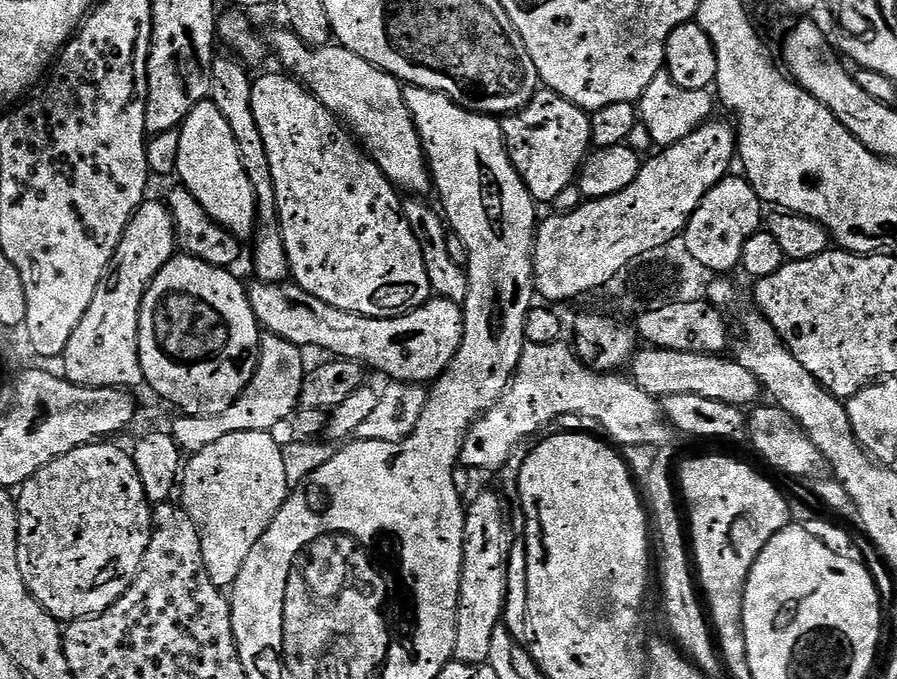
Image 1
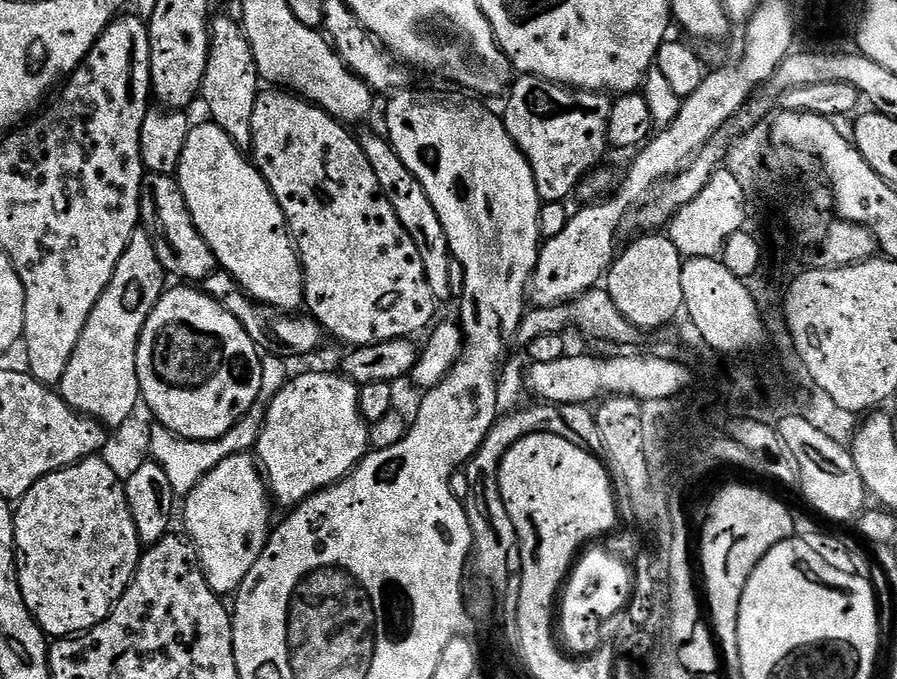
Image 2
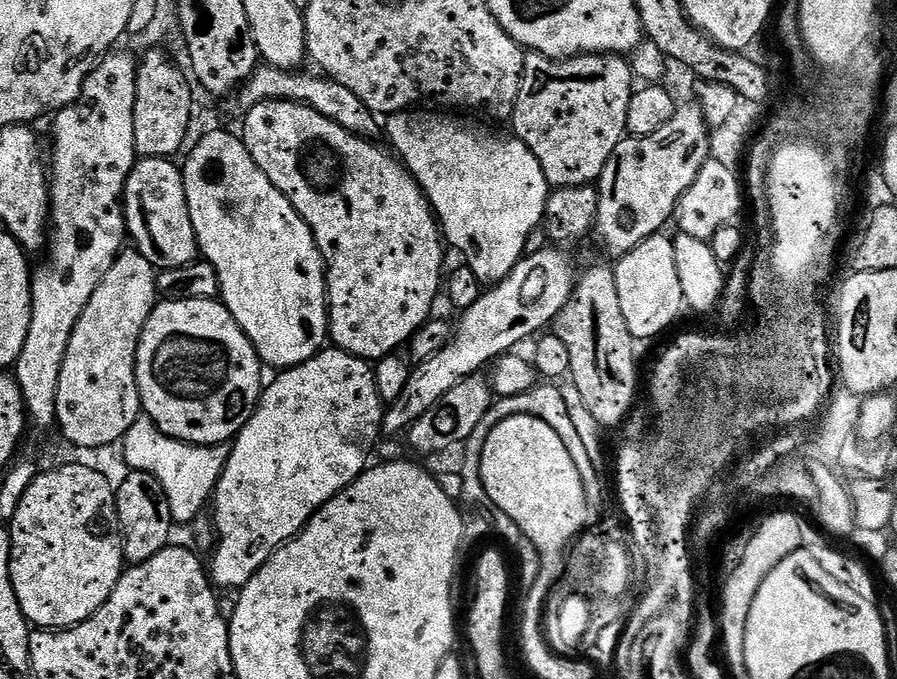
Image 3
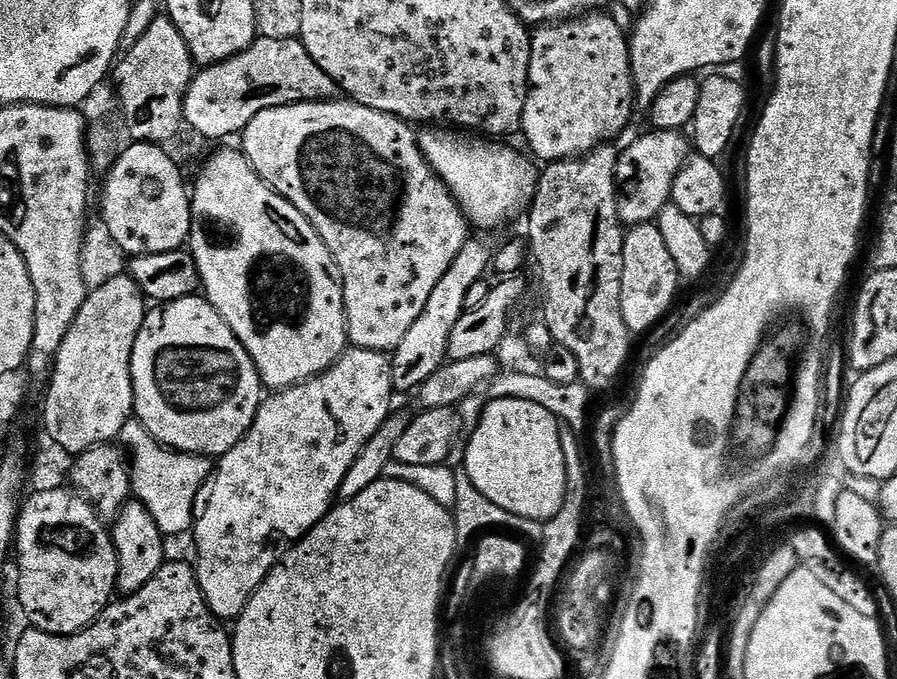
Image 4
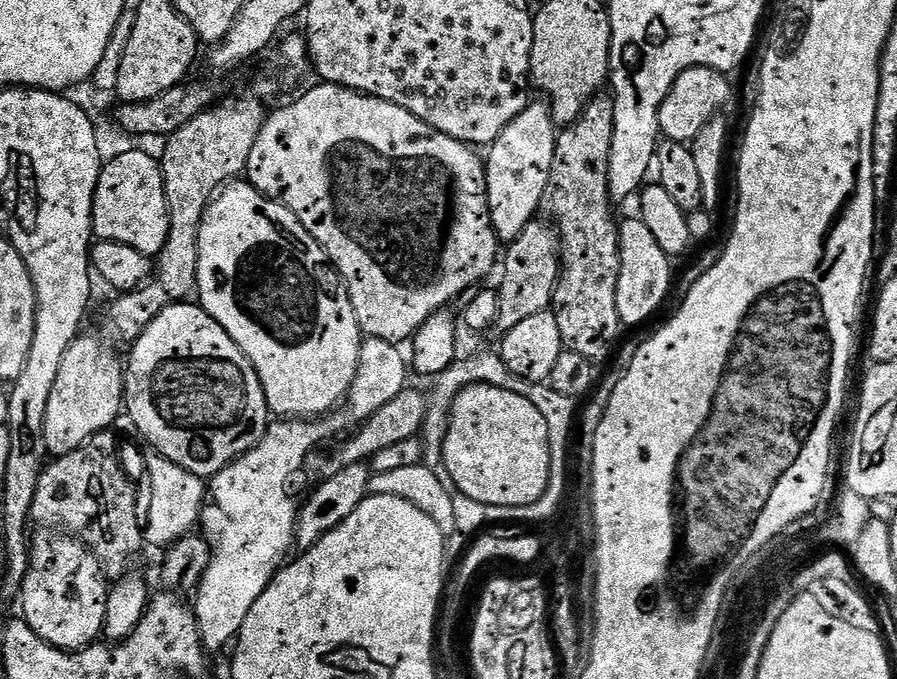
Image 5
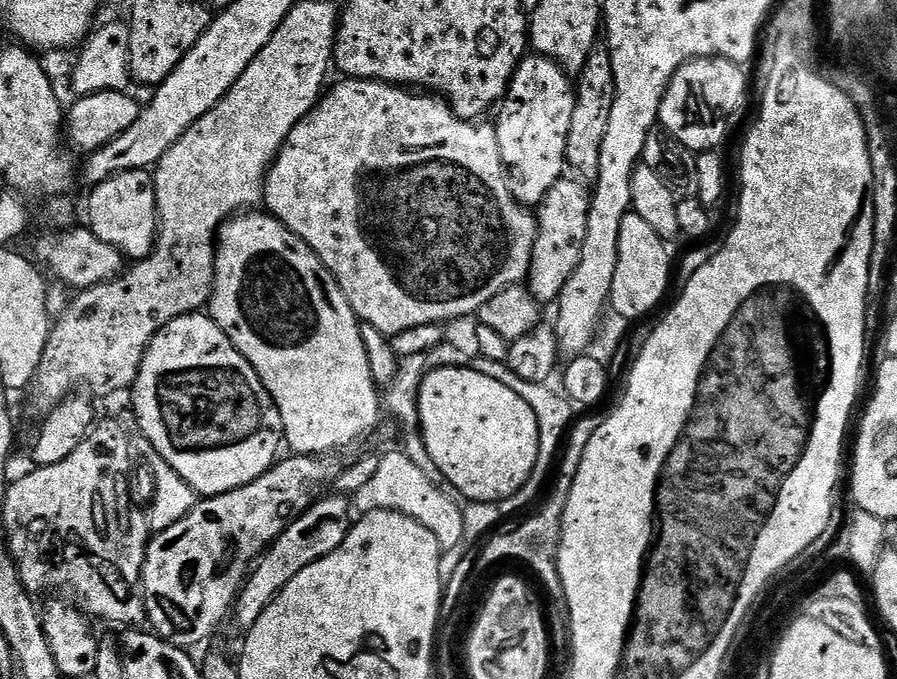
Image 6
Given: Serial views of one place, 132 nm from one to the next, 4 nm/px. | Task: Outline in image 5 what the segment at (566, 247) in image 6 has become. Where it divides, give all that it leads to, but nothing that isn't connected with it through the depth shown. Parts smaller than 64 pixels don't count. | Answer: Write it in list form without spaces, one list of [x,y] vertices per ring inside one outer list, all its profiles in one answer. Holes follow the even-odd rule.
[[[534,218],[518,234],[516,240],[507,245],[508,253],[503,253],[502,268],[504,264],[504,277],[500,280],[498,295],[498,318],[494,325],[495,331],[500,334],[508,333],[526,318],[534,314],[542,314],[552,307],[552,295],[556,289],[556,283],[560,281],[560,269],[562,267],[562,245],[560,242],[560,229],[555,223],[548,224],[541,218]]]

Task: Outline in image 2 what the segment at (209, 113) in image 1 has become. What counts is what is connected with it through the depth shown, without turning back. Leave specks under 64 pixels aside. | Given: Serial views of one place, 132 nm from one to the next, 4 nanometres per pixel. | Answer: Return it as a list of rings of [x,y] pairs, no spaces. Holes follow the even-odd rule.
[[[211,122],[200,124],[197,128],[196,125],[189,127],[180,166],[174,176],[186,198],[190,218],[194,218],[198,234],[206,238],[210,250],[216,256],[217,265],[235,278],[253,300],[281,310],[299,309],[304,304],[304,268],[300,264],[300,255],[296,253],[292,233],[288,231],[288,223],[284,221],[282,210],[264,176],[228,137],[226,130]]]

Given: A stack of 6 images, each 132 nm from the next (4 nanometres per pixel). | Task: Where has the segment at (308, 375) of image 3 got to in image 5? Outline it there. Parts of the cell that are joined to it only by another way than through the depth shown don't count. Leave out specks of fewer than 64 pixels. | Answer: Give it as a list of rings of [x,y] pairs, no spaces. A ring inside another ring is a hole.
[[[367,337],[360,345],[358,370],[346,397],[348,416],[340,412],[341,410],[336,410],[323,418],[277,419],[269,423],[268,433],[264,435],[262,442],[258,442],[258,446],[254,446],[230,466],[223,468],[218,475],[211,477],[198,525],[199,531],[208,541],[210,559],[208,569],[200,579],[200,586],[194,592],[196,625],[200,631],[200,640],[209,653],[220,652],[227,644],[229,647],[235,641],[242,630],[242,622],[246,622],[246,614],[250,614],[254,602],[258,602],[268,583],[276,577],[277,569],[289,559],[288,551],[293,551],[296,539],[298,501],[301,499],[300,487],[305,480],[302,473],[308,463],[308,455],[325,442],[343,437],[353,426],[363,424],[375,412],[382,410],[382,406],[386,406],[386,402],[390,402],[390,398],[396,397],[409,383],[410,364],[405,353],[403,356],[400,351],[397,345],[382,338]]]

